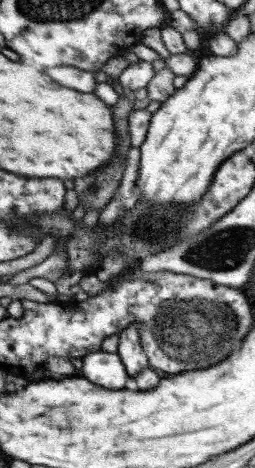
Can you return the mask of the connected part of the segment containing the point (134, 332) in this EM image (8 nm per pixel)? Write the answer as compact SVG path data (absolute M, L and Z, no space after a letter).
M132 322L122 329L118 335L118 345L116 348L121 364L125 367L125 372L129 378L133 378L141 369L148 366L148 360L145 356L138 333L139 323Z

